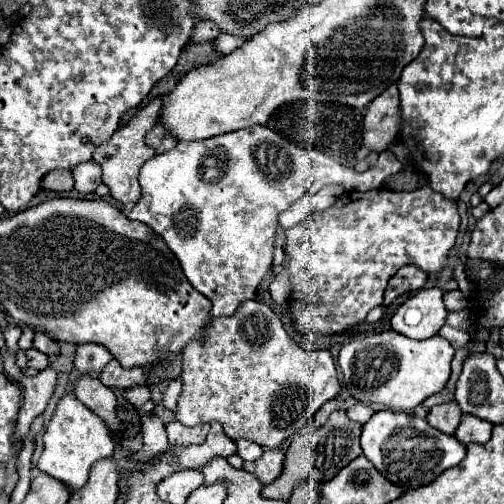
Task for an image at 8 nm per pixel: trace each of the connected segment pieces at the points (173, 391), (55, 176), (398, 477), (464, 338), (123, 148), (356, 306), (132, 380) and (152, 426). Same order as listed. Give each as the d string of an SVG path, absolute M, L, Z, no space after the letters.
M178 377L172 380L165 391L165 397L163 397L163 407L167 407L169 411L173 411L177 406L177 389L182 389L181 378Z
M55 169L51 171L45 179L43 179L43 189L51 189L51 191L71 191L73 189L73 175L71 169Z
M387 409L377 411L363 425L361 449L385 479L403 489L417 489L435 481L443 471L461 463L467 451L467 447L461 445L455 437L433 429L425 419Z
M443 325L441 331L439 331L439 335L445 337L455 349L461 349L461 347L465 347L471 341L471 335L467 331L461 331L461 329L451 327L451 325Z
M153 99L147 107L143 107L131 121L127 121L123 127L119 127L109 141L101 143L93 151L93 161L99 163L103 171L103 183L109 187L111 195L121 203L137 203L141 197L141 185L139 185L139 169L147 159L155 155L151 147L145 145L145 135L149 129L157 123L157 115L161 109L161 99Z
M429 185L415 191L345 191L331 207L315 211L299 225L285 229L283 249L289 259L287 271L291 281L289 313L293 317L295 329L309 335L335 335L355 327L367 317L373 307L383 305L387 281L403 265L415 263L427 273L439 271L447 261L447 253L451 249L451 243L455 243L457 231L459 213L455 201L447 201Z
M115 359L111 363L107 363L107 367L99 373L99 381L111 389L129 389L135 385L147 385L147 379L145 379L141 367L123 369L119 365L119 361L115 361Z
M153 415L143 417L143 441L145 441L143 449L133 455L133 459L135 461L139 459L139 463L155 459L167 451L169 441L165 435L165 425L159 417L153 417Z

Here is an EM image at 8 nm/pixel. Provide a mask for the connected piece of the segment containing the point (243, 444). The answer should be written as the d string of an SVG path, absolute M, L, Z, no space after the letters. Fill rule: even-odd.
M237 439L235 445L237 445L237 455L239 455L243 461L255 461L255 459L259 459L261 453L263 453L263 449L261 449L257 443L253 443L253 441Z

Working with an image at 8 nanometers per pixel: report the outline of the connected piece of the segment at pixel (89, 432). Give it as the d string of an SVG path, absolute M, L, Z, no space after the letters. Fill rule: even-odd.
M73 393L63 395L63 399L57 403L53 419L43 435L43 443L45 449L37 461L37 469L51 475L57 481L63 481L71 493L79 491L87 483L93 463L97 463L103 457L109 457L111 451L115 451L115 443L111 441L109 429L103 423L103 419L87 411L87 407L83 407Z

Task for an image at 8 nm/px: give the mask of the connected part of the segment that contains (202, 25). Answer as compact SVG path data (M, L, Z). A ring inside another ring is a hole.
M199 21L195 26L189 43L212 41L221 34L221 30L211 21Z

